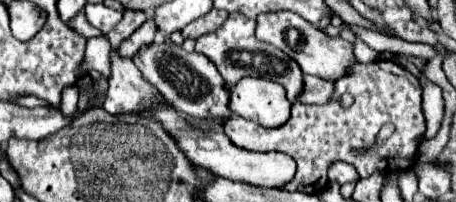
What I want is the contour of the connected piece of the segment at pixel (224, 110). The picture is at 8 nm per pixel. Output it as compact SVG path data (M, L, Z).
M166 39L162 45L160 43L150 43L144 45L134 57L134 65L142 71L142 75L160 91L160 95L174 107L178 113L184 113L192 119L218 119L226 121L232 111L228 109L228 89L214 67L210 59L206 59L200 53L188 53L182 49L182 45L172 43Z

